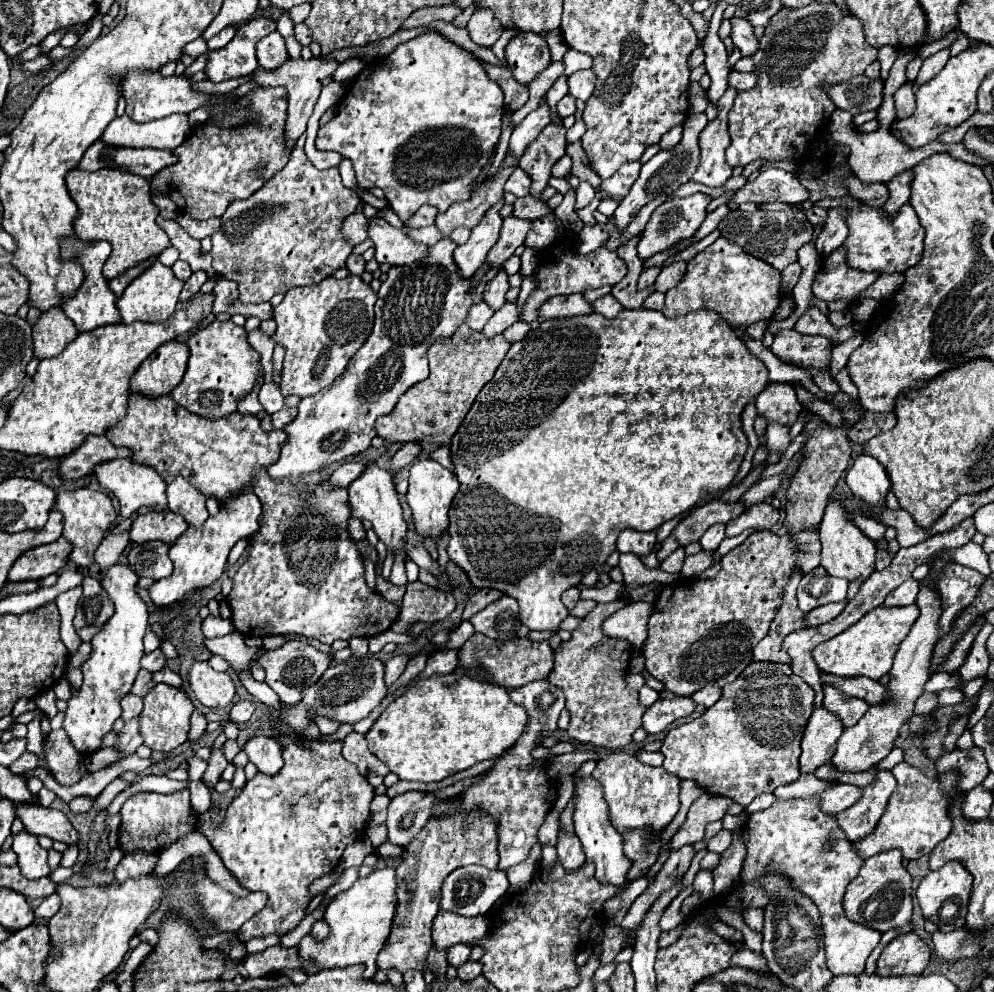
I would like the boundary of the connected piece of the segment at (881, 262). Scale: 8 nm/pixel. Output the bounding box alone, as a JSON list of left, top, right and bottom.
[845,204,925,272]

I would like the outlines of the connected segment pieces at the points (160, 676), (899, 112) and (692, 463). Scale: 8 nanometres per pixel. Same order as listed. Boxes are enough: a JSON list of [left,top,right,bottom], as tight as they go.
[[152,668,183,688],[893,80,915,118],[449,308,767,632]]

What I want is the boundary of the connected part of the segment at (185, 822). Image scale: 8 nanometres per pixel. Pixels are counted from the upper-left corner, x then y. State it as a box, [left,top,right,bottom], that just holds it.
[119,790,199,854]

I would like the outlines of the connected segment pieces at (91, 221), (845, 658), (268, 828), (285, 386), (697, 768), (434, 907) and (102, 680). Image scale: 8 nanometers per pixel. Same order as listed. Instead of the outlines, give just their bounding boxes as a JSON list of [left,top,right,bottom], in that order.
[[67,168,171,280],[813,606,919,680],[201,736,375,942],[273,276,377,396],[661,662,815,806],[377,812,497,974],[63,564,149,754]]

